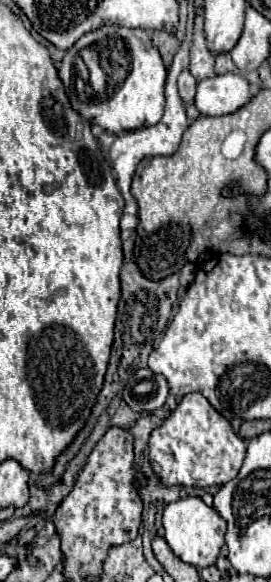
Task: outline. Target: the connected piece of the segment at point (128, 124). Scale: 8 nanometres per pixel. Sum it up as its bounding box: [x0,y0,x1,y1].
[60,26,166,134]

